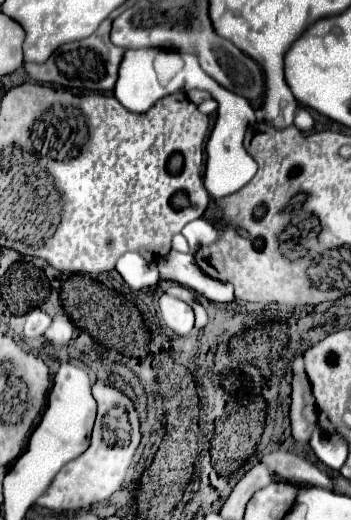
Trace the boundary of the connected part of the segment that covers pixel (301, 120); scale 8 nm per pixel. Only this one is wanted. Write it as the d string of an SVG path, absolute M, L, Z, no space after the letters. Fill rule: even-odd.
M298 106L298 110L296 110L296 120L294 120L294 124L296 124L296 128L300 128L300 130L310 130L314 122L312 122L312 116L310 116L310 112L308 112L306 108Z

